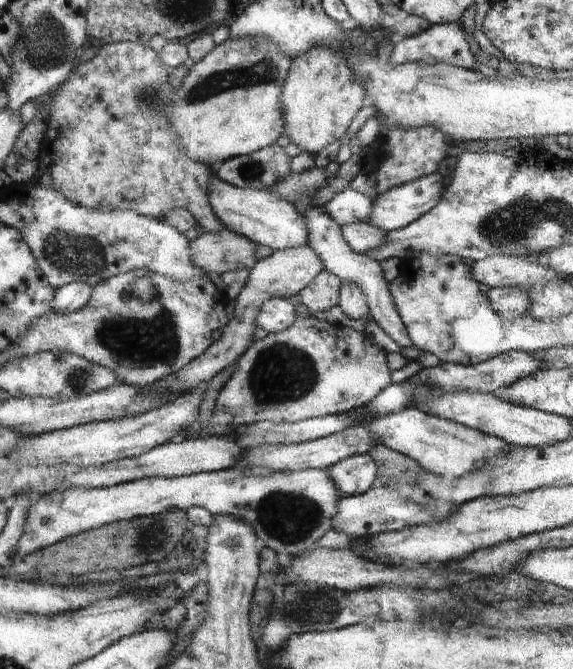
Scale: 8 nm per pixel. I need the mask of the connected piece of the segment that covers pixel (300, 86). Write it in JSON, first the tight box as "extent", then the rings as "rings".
{"extent":[282,47,365,155],"rings":[[[314,47],[293,58],[290,76],[283,84],[282,104],[286,133],[292,143],[317,155],[330,142],[340,141],[352,118],[364,106],[365,88],[355,79],[345,56],[330,47]]]}

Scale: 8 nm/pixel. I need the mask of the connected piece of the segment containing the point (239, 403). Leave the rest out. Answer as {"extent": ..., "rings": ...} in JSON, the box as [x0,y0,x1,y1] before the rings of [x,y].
{"extent":[212,316,392,426],"rings":[[[298,316],[296,322],[292,327],[288,327],[285,331],[277,333],[268,333],[268,335],[261,340],[254,340],[248,345],[244,354],[237,360],[237,369],[230,375],[228,381],[221,388],[220,393],[215,398],[215,409],[213,411],[212,422],[214,424],[222,425],[228,422],[232,426],[236,425],[252,425],[260,421],[272,421],[275,423],[297,423],[306,419],[313,419],[314,417],[321,417],[326,415],[341,415],[342,413],[354,412],[358,408],[366,406],[374,400],[375,396],[381,394],[386,387],[392,384],[390,380],[390,368],[387,360],[388,353],[386,353],[380,346],[375,345],[372,338],[369,338],[364,332],[359,332],[352,327],[344,327],[334,325],[318,320],[314,316],[301,317]]]}

